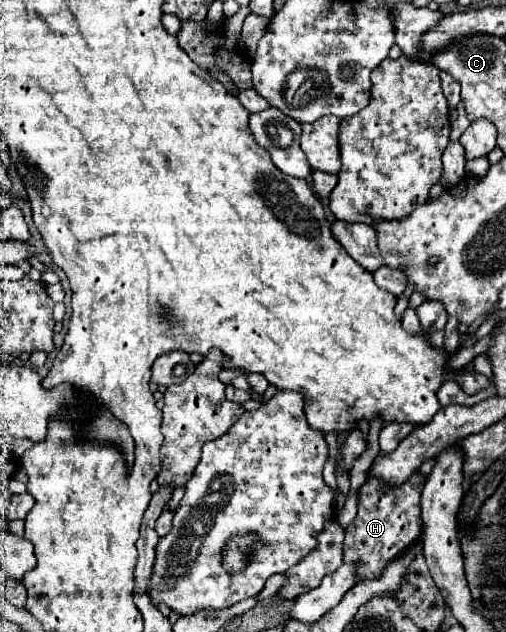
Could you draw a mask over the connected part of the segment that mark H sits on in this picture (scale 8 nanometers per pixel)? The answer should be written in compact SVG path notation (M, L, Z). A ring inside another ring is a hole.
M415 472L403 486L383 486L381 480L369 478L359 490L359 510L355 520L345 528L345 562L355 564L357 582L367 578L379 578L383 568L407 552L421 536L421 518L419 518L419 496L425 484L425 476Z

